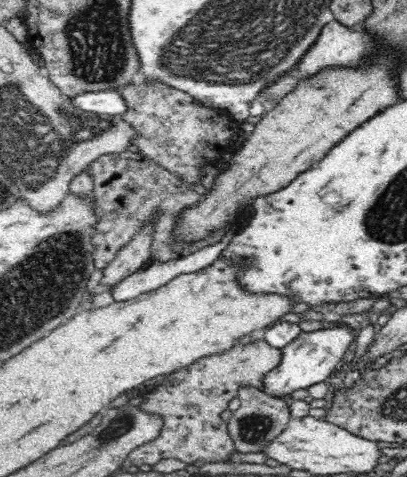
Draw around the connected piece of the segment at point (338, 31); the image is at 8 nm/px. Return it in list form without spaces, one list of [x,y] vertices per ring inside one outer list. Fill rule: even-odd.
[[[331,21],[327,23],[327,27],[323,27],[317,43],[307,51],[307,55],[303,57],[303,61],[297,65],[297,69],[285,77],[281,77],[277,83],[269,85],[265,91],[269,95],[275,95],[275,101],[279,101],[283,95],[287,95],[299,81],[301,77],[307,77],[307,75],[313,75],[313,73],[319,73],[319,69],[325,69],[325,67],[353,67],[353,65],[359,65],[363,63],[363,59],[373,51],[373,43],[371,43],[371,37],[363,31],[353,31],[353,29],[347,29],[343,27],[341,23],[337,21]]]

